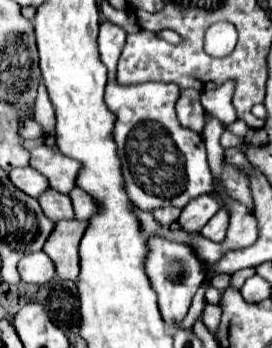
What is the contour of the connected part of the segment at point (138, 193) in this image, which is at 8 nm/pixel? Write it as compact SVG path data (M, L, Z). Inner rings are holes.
M109 21L99 27L99 57L109 71L105 87L105 105L117 117L113 127L113 141L121 159L123 185L129 201L141 211L153 211L159 207L175 205L183 209L191 199L213 193L213 177L209 171L205 145L201 145L201 135L181 127L175 115L175 103L179 97L179 87L175 83L143 83L123 87L117 83L117 59L125 45L125 29ZM177 153L177 159L167 159L165 155Z

